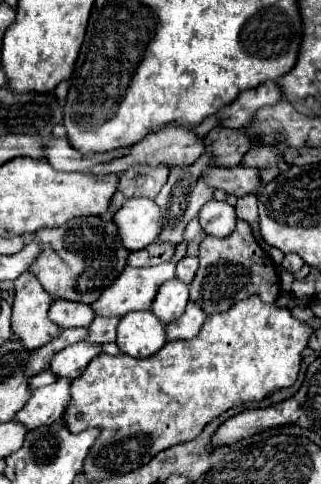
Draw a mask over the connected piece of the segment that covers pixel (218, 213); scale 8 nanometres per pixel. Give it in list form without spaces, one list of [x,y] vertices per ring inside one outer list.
[[[208,201],[204,209],[200,209],[200,227],[206,235],[212,237],[228,237],[236,229],[236,211],[226,201]]]

